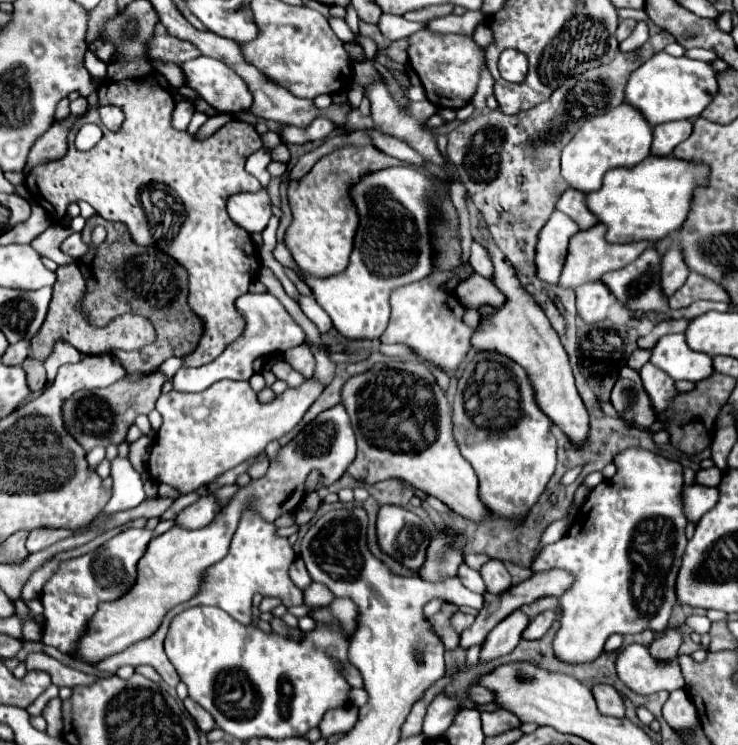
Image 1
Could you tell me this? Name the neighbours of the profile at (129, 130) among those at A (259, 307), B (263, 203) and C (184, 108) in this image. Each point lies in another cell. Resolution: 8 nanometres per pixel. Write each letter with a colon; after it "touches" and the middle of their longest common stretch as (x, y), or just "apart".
A: touches (231, 341)
B: touches (229, 215)
C: touches (171, 123)

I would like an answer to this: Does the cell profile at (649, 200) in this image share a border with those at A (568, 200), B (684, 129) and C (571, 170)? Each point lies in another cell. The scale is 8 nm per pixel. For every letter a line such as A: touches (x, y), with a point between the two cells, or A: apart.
A: touches (589, 209)
B: touches (660, 156)
C: touches (616, 168)

